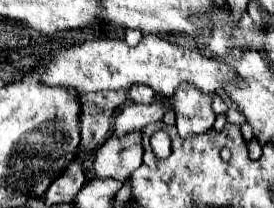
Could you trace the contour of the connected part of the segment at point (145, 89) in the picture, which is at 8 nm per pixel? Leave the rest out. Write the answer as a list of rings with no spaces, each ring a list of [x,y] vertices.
[[[135,84],[135,86],[131,86],[129,96],[131,96],[131,100],[133,100],[133,102],[137,102],[137,104],[151,104],[151,102],[153,102],[155,92],[153,92],[149,86]]]

